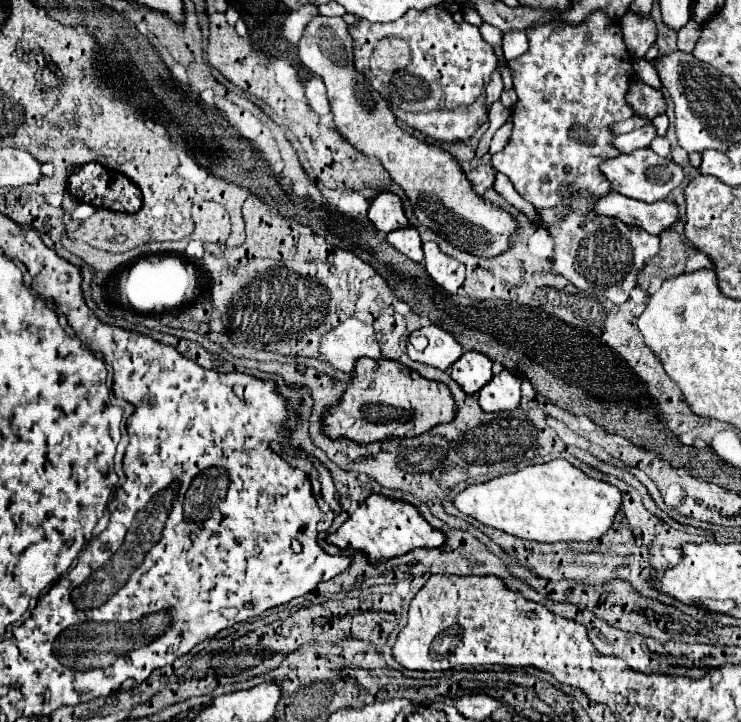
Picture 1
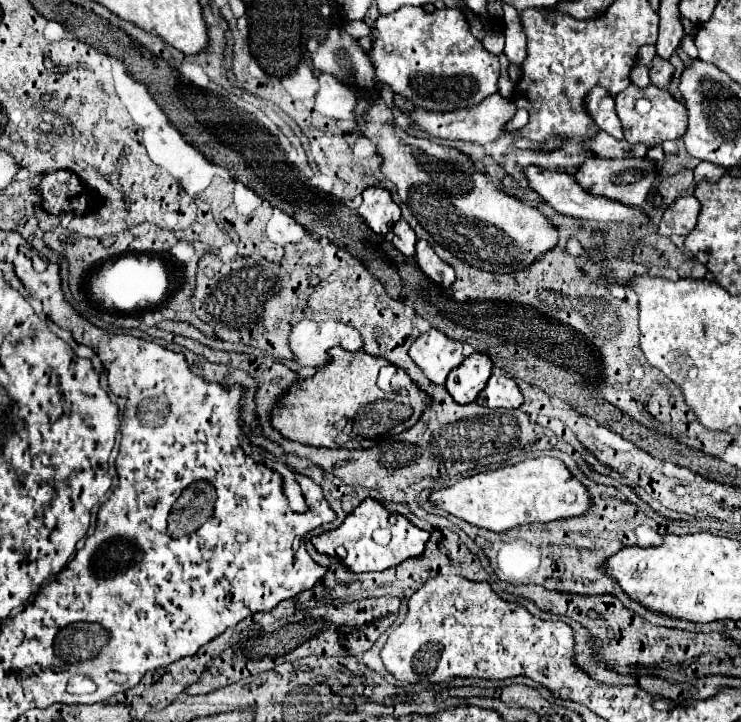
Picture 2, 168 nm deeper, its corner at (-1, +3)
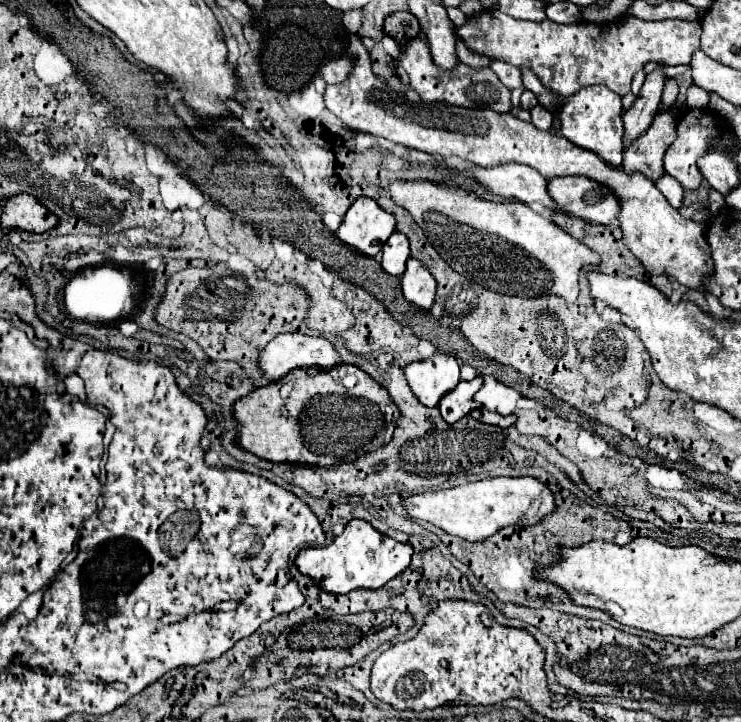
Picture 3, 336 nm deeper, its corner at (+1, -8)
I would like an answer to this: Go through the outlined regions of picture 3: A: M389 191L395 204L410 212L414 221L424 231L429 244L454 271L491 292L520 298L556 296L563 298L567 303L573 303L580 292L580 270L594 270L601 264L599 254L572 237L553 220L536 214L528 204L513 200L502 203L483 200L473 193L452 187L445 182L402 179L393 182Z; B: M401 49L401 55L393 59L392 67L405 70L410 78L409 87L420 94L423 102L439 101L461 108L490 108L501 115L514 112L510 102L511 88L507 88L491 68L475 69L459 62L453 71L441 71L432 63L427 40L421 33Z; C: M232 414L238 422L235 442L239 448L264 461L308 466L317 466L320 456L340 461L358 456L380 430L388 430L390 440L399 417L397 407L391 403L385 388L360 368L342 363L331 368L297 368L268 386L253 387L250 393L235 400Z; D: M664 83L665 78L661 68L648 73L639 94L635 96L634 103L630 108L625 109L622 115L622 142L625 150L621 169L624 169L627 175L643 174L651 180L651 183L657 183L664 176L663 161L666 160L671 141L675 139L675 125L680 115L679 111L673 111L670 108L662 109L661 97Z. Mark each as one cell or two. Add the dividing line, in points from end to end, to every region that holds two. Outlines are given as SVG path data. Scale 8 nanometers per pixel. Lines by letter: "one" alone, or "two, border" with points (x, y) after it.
A: one
B: one
C: one
D: two, border (662, 109), (653, 118), (644, 133), (625, 147)

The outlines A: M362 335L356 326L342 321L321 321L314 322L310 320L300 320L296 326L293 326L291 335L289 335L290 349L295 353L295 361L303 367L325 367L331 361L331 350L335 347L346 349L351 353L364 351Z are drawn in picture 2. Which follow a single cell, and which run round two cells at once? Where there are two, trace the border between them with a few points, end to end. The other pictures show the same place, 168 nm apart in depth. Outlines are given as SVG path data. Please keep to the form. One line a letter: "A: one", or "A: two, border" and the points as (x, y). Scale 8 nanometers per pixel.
A: one

